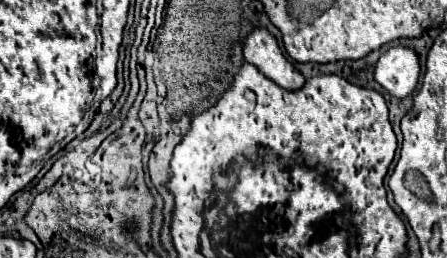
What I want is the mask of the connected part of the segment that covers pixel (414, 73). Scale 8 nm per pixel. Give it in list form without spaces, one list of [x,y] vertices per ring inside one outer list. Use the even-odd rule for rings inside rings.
[[[390,48],[380,56],[374,78],[376,82],[394,98],[406,98],[414,92],[418,84],[420,64],[418,56],[410,48]]]

